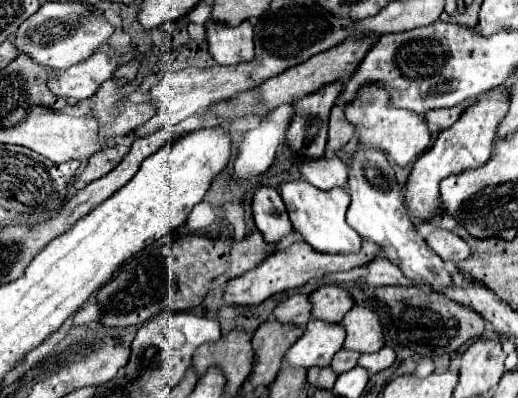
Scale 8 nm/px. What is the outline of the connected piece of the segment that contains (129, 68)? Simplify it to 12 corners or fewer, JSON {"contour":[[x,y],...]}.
{"contour":[[139,60],[123,64],[115,78],[135,78]]}

